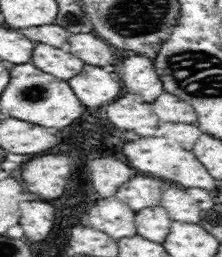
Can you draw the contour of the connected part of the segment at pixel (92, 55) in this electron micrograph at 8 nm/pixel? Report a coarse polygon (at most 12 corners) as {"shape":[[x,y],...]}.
{"shape":[[95,34],[69,36],[77,58],[91,66],[113,64],[112,45]]}

